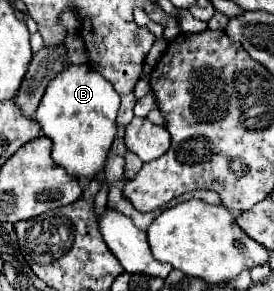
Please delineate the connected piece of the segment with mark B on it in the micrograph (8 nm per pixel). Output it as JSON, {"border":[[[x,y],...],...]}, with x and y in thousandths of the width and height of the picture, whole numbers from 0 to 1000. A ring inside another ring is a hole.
{"border":[[[248,220],[212,268],[175,289],[124,399],[153,454],[190,474],[197,557],[277,612],[343,612],[380,577],[387,529],[423,467],[431,364],[438,330],[328,220]]]}

